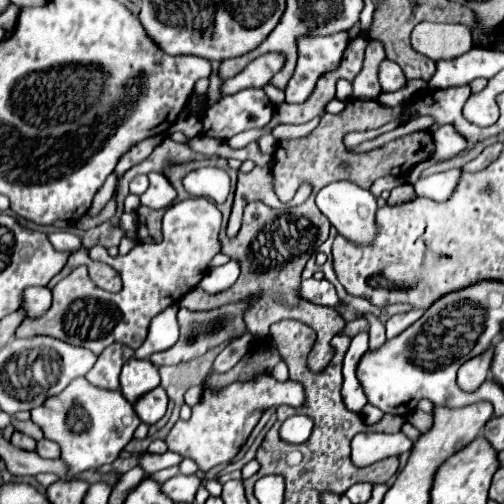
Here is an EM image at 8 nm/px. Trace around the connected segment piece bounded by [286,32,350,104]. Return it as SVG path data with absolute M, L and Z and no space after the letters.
M340 32L328 38L326 36L300 38L298 66L286 88L286 102L288 104L306 102L316 90L318 78L340 66L340 58L348 44L350 44L348 32Z

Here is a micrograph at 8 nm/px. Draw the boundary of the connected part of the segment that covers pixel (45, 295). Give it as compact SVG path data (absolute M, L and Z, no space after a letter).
M32 286L26 290L24 296L24 308L28 312L30 318L36 318L40 314L44 314L50 308L52 302L52 292L46 286Z

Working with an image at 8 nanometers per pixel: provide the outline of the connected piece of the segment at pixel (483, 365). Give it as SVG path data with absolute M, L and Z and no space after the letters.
M488 348L488 352L484 352L482 356L464 362L464 366L460 366L458 370L458 386L464 392L478 390L490 376L490 362L492 362L492 348Z

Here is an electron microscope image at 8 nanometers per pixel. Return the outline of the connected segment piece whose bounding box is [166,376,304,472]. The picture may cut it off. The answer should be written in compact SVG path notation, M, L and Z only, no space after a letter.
M260 376L256 382L234 382L220 392L210 390L204 381L200 401L192 407L190 419L179 419L166 436L168 450L192 458L202 472L208 472L220 464L228 464L246 444L250 432L254 430L266 408L280 404L294 408L302 406L304 400L290 400L292 392L292 384L280 384L272 376Z

